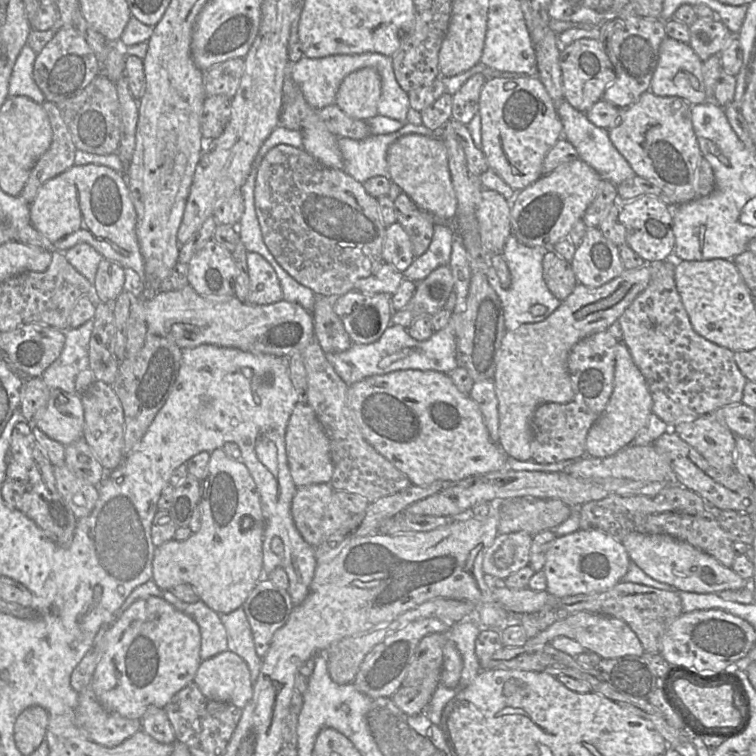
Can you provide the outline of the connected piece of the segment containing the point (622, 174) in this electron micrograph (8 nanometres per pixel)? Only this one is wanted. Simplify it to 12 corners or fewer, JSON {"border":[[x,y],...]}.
{"border":[[565,99],[556,103],[562,137],[602,179],[636,176],[612,144]]}

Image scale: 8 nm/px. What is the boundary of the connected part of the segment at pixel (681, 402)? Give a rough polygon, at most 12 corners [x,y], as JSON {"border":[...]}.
{"border":[[674,259],[619,318],[652,413],[741,403],[734,352],[697,334]]}

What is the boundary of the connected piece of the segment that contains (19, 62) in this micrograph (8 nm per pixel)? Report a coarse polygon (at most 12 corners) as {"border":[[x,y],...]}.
{"border":[[23,46],[13,66],[8,96],[23,95],[42,105],[33,78],[37,53]]}

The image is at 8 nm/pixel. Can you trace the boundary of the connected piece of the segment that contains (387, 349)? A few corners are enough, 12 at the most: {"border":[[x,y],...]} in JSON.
{"border":[[455,321],[425,341],[390,324],[325,355],[348,386],[398,370],[458,367]]}

